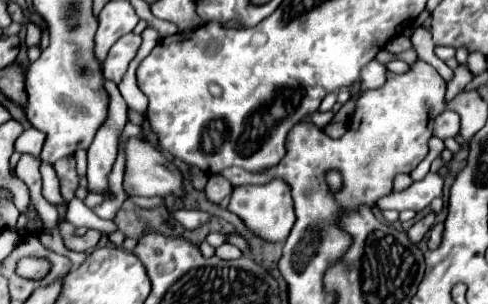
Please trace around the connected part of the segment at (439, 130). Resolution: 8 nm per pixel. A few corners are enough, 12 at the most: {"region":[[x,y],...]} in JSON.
{"region":[[445,109],[433,127],[439,139],[455,137],[459,127],[459,115]]}

